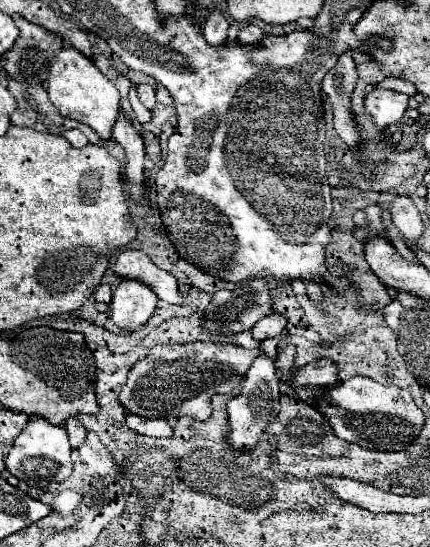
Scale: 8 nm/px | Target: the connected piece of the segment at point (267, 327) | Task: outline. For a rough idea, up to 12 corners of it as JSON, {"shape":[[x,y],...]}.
{"shape":[[268,314],[252,328],[254,340],[282,334],[288,324],[282,314]]}

